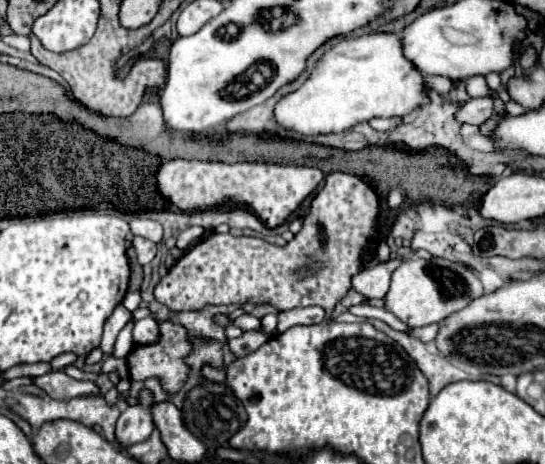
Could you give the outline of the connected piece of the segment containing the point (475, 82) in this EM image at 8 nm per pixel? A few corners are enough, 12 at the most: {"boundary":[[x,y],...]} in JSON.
{"boundary":[[480,75],[466,81],[470,97],[494,97]]}

